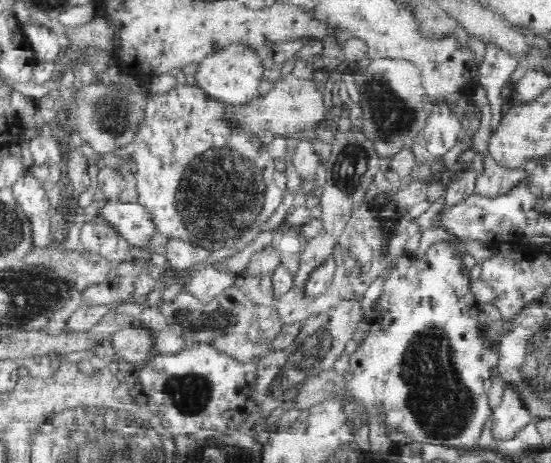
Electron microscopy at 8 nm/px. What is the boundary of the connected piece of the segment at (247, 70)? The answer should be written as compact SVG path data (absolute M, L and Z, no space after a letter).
M236 46L233 50L221 51L203 56L202 60L193 68L197 85L211 97L223 101L225 105L247 104L261 98L261 79L263 71L272 62L261 60L258 51L249 47Z

